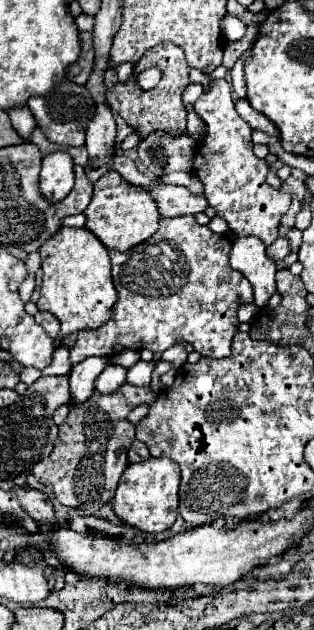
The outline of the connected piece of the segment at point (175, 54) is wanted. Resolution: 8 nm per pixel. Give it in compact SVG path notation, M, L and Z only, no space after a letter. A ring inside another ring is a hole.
M164 43L164 45L156 45L152 47L142 59L140 63L136 65L132 77L128 79L128 83L116 83L108 93L106 93L106 99L110 103L112 109L116 109L120 113L120 117L134 129L138 129L142 133L142 137L146 137L148 133L156 131L156 129L164 129L164 131L170 131L170 133L180 133L186 129L186 109L182 105L182 91L186 89L186 85L190 83L188 79L188 63L184 59L184 53L180 51L180 47L172 45L172 43ZM150 67L156 67L162 71L162 79L160 83L150 89L150 91L140 91L140 87L136 85L134 81L134 75L144 71L144 69L150 69Z

